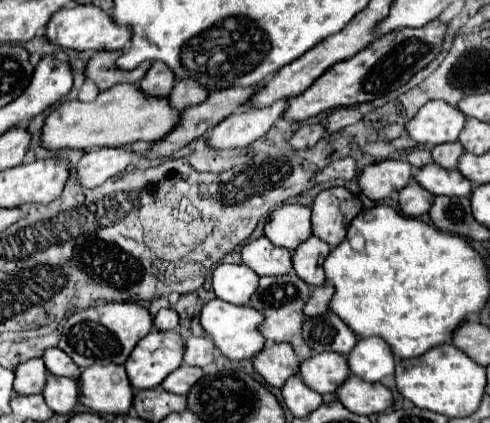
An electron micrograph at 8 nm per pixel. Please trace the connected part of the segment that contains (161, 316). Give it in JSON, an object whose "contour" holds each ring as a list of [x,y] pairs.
{"contour":[[[159,309],[159,313],[153,319],[155,329],[159,331],[169,331],[169,329],[177,329],[179,325],[179,315],[173,309]]]}

